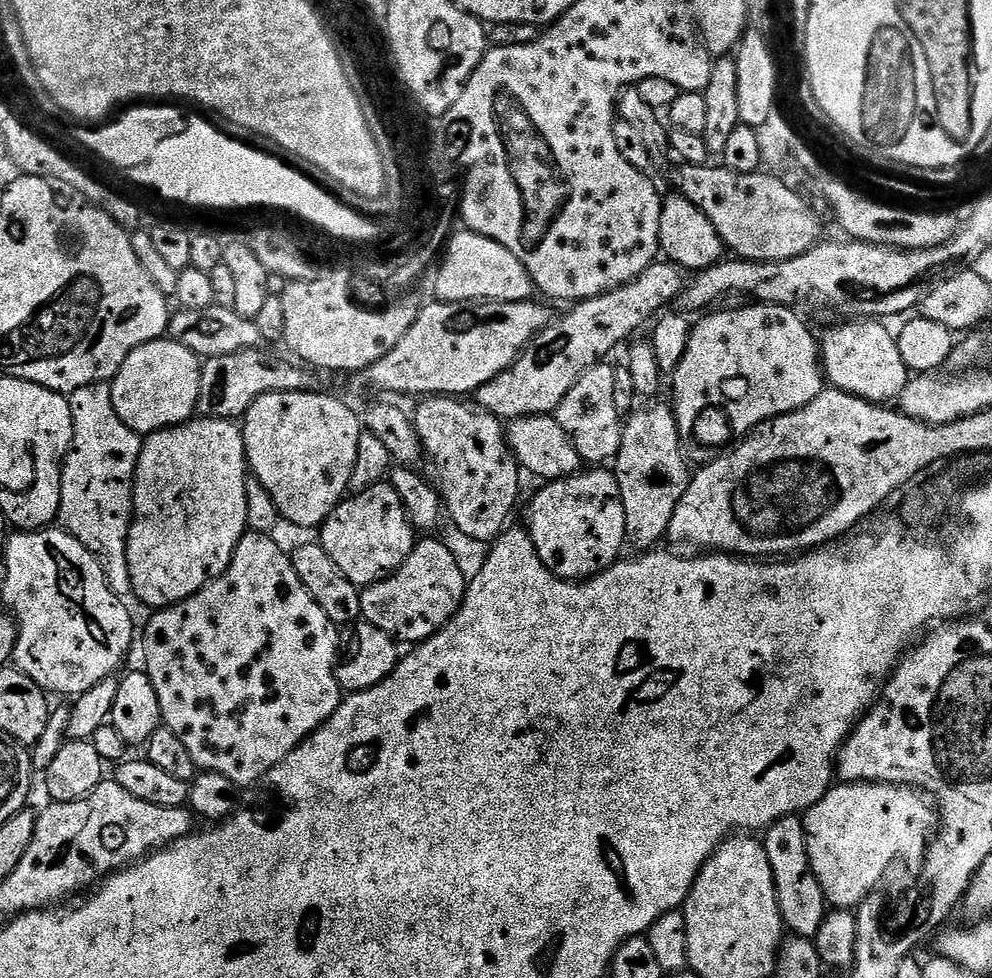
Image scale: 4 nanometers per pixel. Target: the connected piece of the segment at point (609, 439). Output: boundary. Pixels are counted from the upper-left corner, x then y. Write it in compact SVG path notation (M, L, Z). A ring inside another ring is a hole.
M608 362L595 364L562 398L562 402L555 410L555 417L566 430L566 434L574 442L578 450L581 461L590 463L592 466L604 466L607 462L615 461L622 434L624 433L624 424L622 423L622 413L618 410L618 405L614 403L614 378L616 377L616 368Z

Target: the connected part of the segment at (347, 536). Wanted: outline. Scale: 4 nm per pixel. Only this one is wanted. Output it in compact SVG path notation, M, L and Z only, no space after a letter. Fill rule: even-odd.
M388 482L375 484L341 500L330 518L326 518L318 535L318 543L326 550L326 554L330 554L330 558L334 558L334 563L341 568L342 574L346 574L346 578L350 578L350 582L358 586L377 584L379 580L384 580L398 571L418 542L418 533L408 518L402 498L398 498L398 494Z

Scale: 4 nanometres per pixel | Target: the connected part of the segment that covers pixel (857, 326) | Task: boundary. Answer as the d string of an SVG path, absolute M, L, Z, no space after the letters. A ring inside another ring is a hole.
M860 318L840 324L822 336L822 367L827 383L843 392L873 402L892 402L908 385L910 373L898 354L896 337L872 318Z

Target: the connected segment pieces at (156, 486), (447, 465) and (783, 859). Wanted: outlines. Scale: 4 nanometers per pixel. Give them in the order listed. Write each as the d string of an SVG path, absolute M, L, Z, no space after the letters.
M193 418L175 428L163 428L160 432L150 432L143 437L140 446L140 457L136 467L136 477L132 483L132 525L128 535L128 561L130 562L130 580L132 596L142 603L149 604L152 610L168 608L180 604L195 592L201 592L207 584L216 580L230 566L236 553L238 542L249 531L246 518L246 486L250 479L248 455L244 449L244 433L239 423L215 418Z
M429 396L414 411L424 455L440 471L438 491L444 497L446 516L472 540L495 542L509 527L520 496L522 465L512 452L505 425L475 402L455 396Z
M799 815L782 818L763 833L762 843L774 870L778 906L785 929L796 938L815 938L826 917L826 901L808 857L803 819Z

